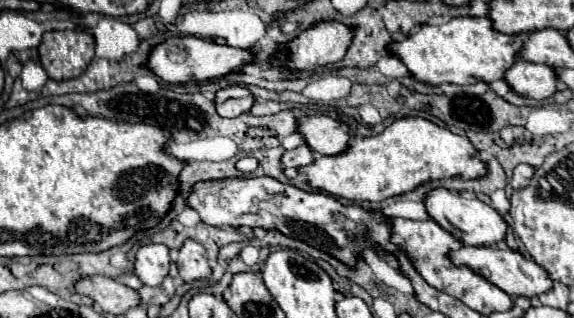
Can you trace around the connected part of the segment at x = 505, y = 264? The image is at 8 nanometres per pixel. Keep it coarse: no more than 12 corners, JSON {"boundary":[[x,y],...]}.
{"boundary":[[512,249],[452,253],[508,295],[536,297],[556,281]]}

